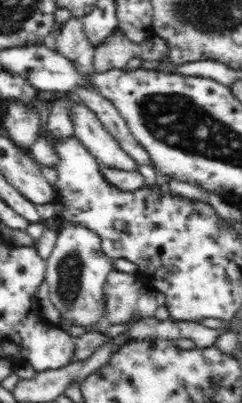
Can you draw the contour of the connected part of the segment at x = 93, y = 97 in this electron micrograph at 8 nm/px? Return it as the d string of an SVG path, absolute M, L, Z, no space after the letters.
M77 86L73 90L91 111L97 113L97 117L103 123L103 126L117 139L123 151L138 165L147 164L147 166L153 167L149 153L135 140L125 119L119 114L111 101L92 88L88 88L88 86Z

